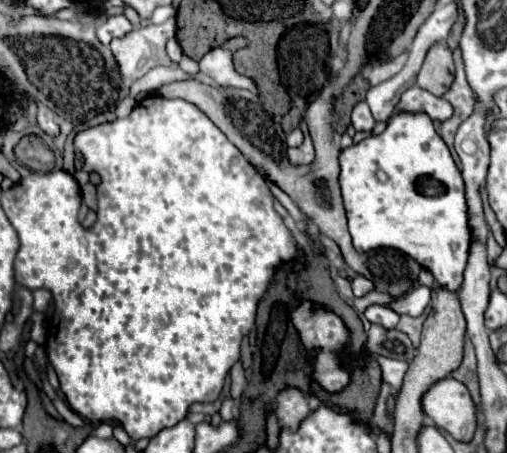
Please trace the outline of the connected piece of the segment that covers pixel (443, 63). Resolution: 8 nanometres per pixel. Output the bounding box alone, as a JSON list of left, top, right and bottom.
[417,43,453,97]

